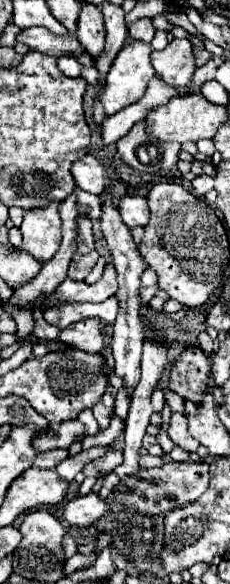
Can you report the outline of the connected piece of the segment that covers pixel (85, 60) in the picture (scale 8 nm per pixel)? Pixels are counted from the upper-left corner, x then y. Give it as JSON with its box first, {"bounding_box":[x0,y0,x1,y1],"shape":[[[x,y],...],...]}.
{"bounding_box":[17,27,95,65],"shape":[[[33,27],[33,29],[21,31],[19,37],[17,37],[17,41],[29,45],[29,49],[41,51],[41,53],[51,55],[51,57],[71,55],[81,65],[95,65],[95,57],[89,57],[89,53],[85,53],[85,47],[77,41],[75,35],[57,37],[55,33],[51,33],[45,27]]]}

